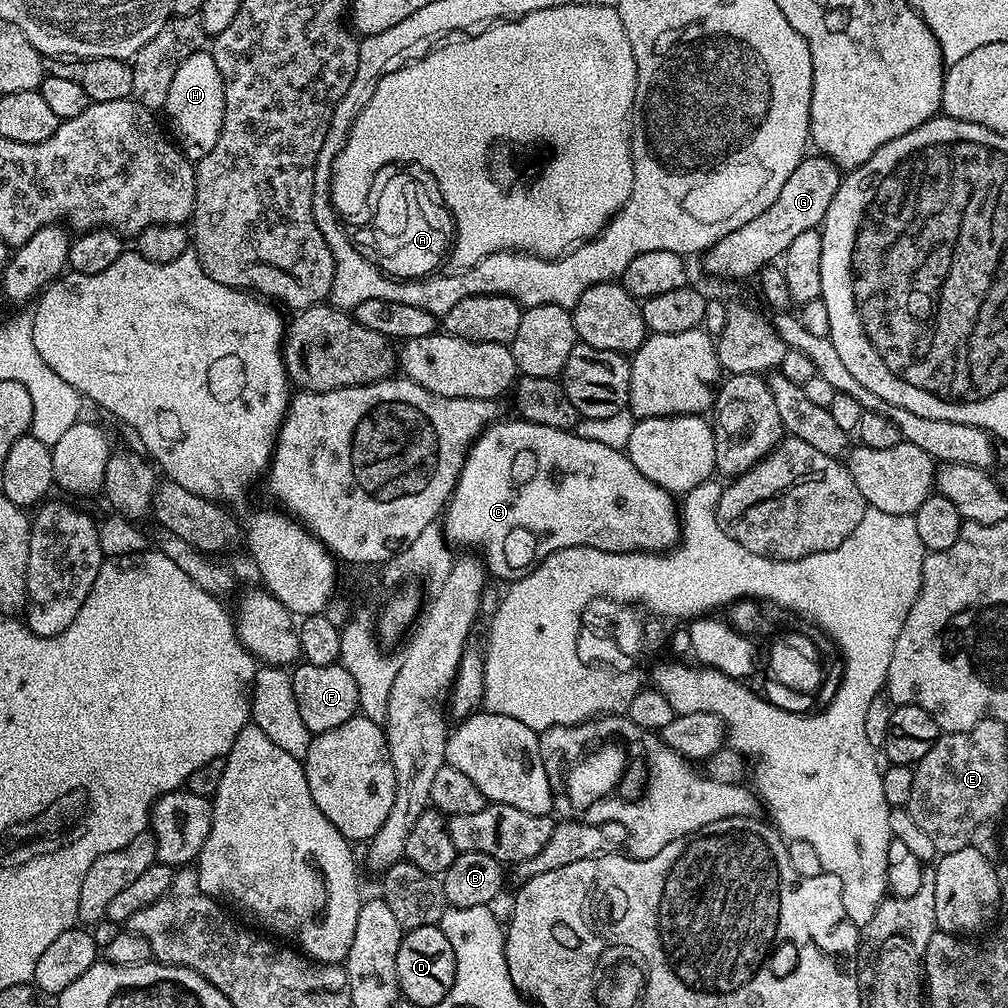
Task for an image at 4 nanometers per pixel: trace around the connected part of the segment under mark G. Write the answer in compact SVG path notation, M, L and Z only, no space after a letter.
M805 155L804 160L798 162L794 174L786 178L786 186L782 186L778 198L774 198L758 218L750 218L746 226L730 230L726 238L703 253L705 270L712 276L744 280L747 276L755 277L766 265L779 261L798 234L806 234L806 230L819 229L823 225L826 210L830 210L830 202L834 202L834 194L838 194L841 179L841 168L829 156Z

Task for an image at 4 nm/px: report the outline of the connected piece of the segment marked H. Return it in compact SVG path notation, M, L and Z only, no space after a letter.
M201 50L183 60L170 84L164 110L170 118L173 139L188 160L198 162L214 148L224 121L225 90L211 51Z

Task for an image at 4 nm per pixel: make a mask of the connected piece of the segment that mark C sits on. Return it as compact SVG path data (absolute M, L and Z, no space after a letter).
M513 418L501 419L495 424L489 424L481 432L479 438L472 443L472 449L468 451L468 457L464 459L464 465L460 471L460 477L456 483L456 489L452 491L452 498L448 501L444 512L444 524L447 535L453 545L461 544L464 550L476 550L481 548L482 559L489 573L495 574L504 568L504 560L512 568L519 570L531 570L540 561L545 560L552 552L560 548L593 548L594 550L606 550L607 552L666 552L680 543L682 531L682 516L678 511L678 504L674 501L673 493L662 490L650 478L638 474L638 466L630 462L630 458L619 448L611 448L597 440L582 438L572 430L554 430L554 426L538 426L529 420Z

